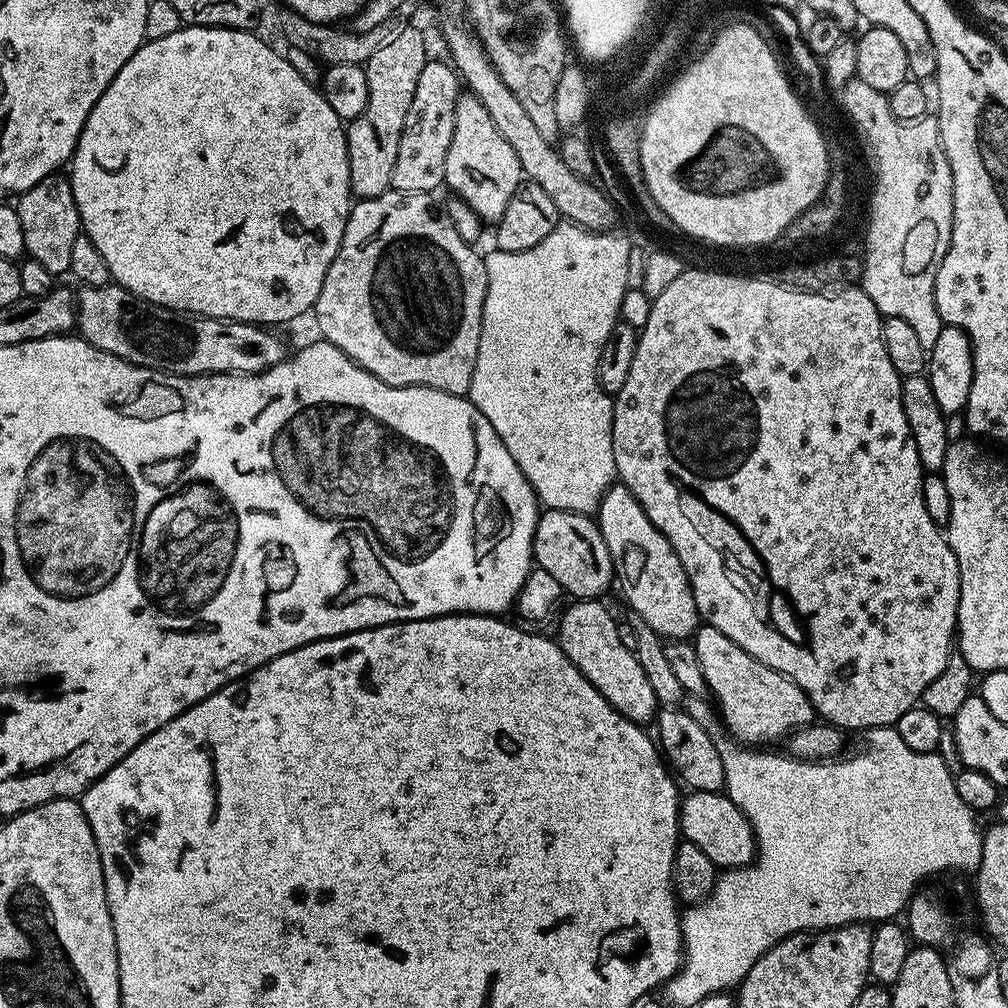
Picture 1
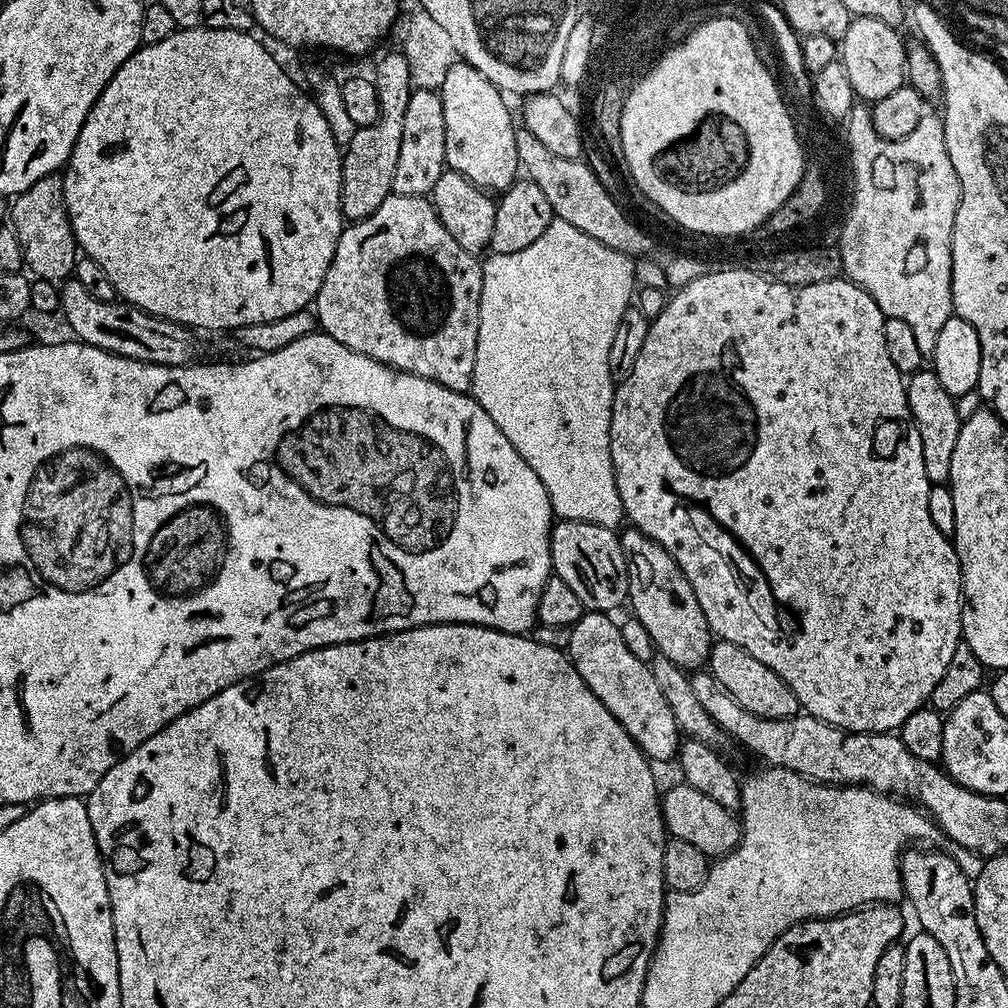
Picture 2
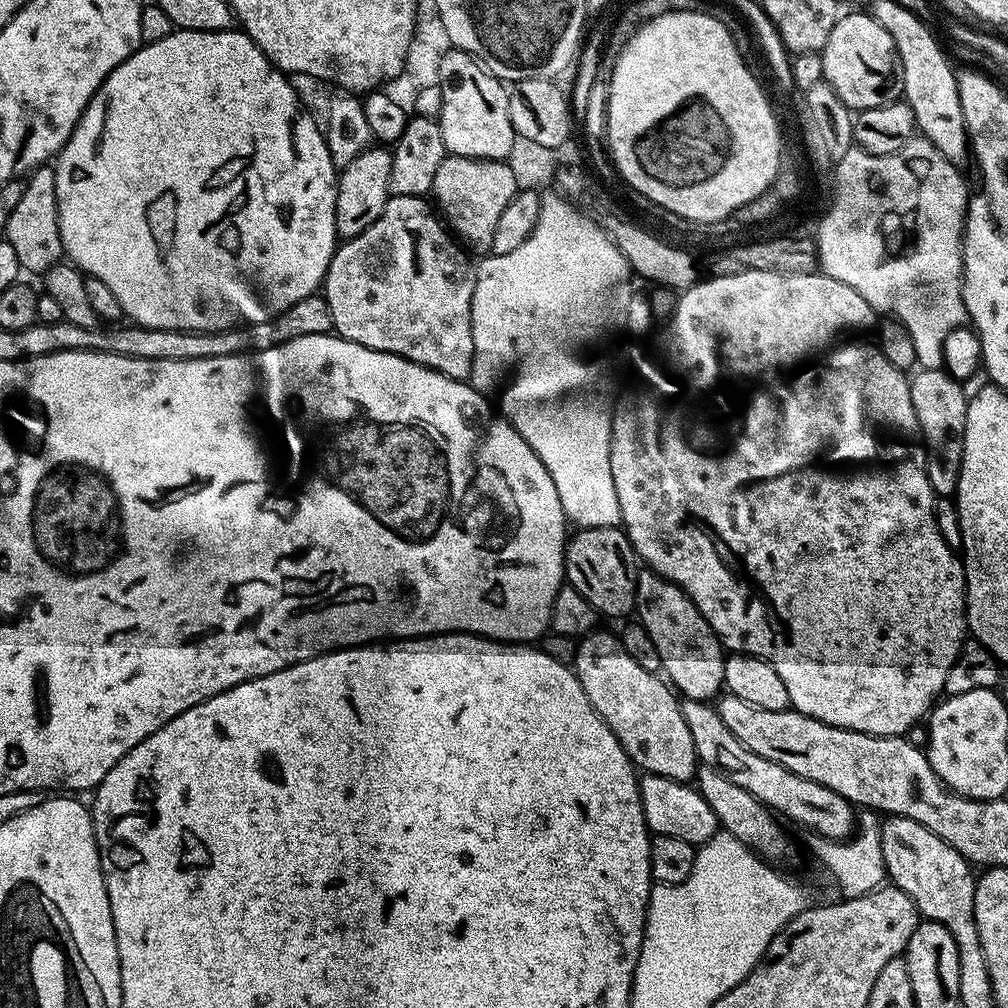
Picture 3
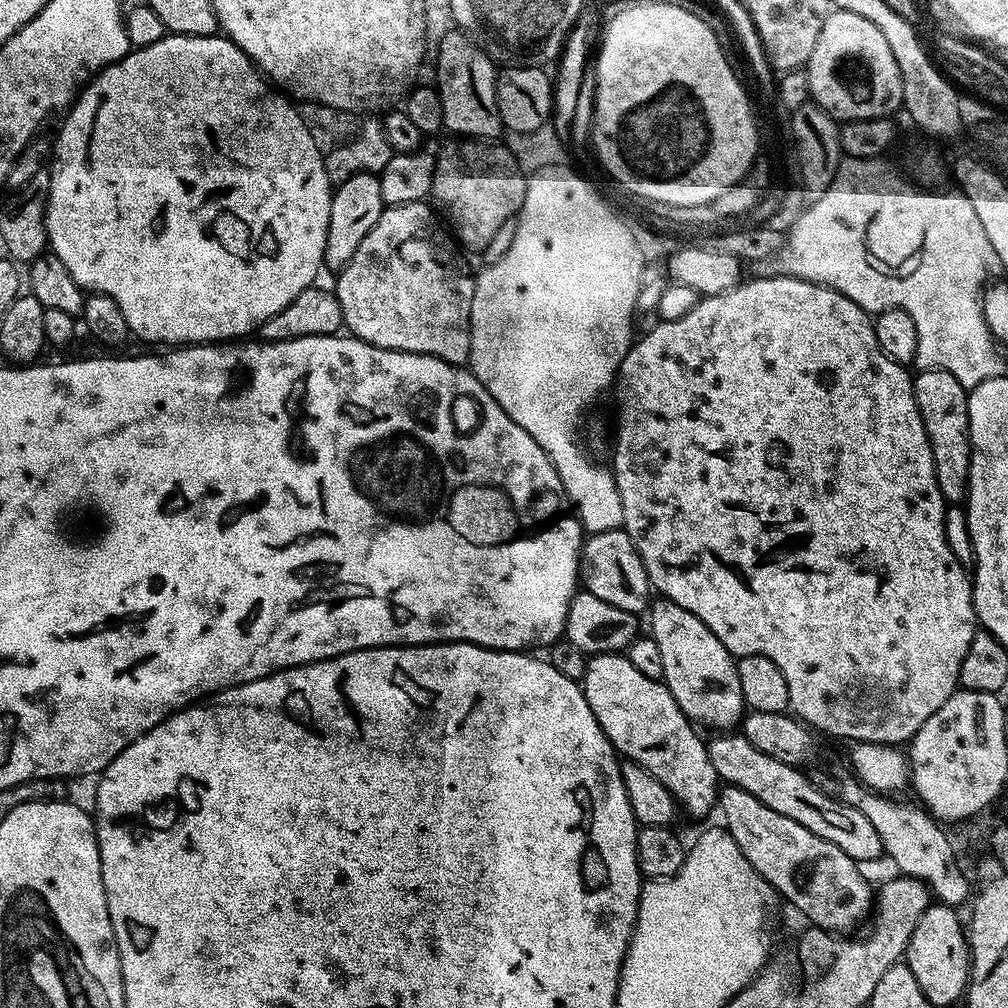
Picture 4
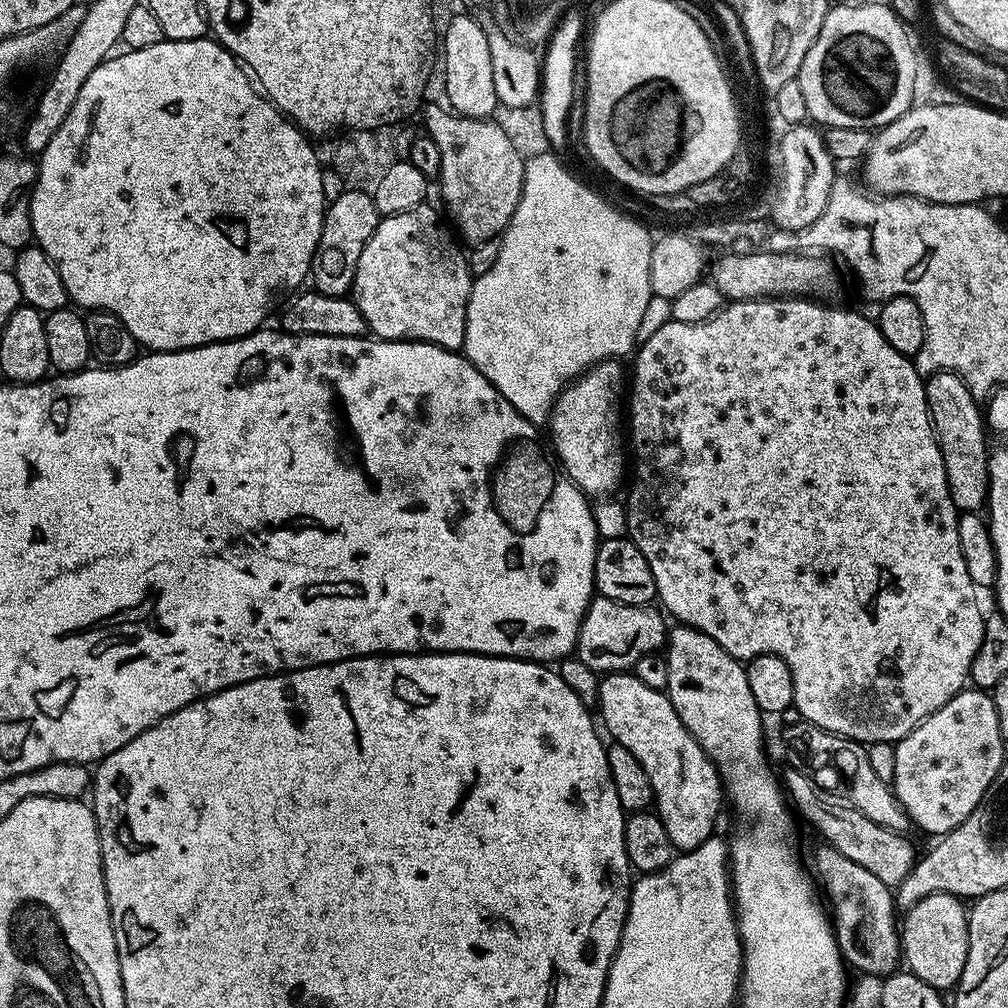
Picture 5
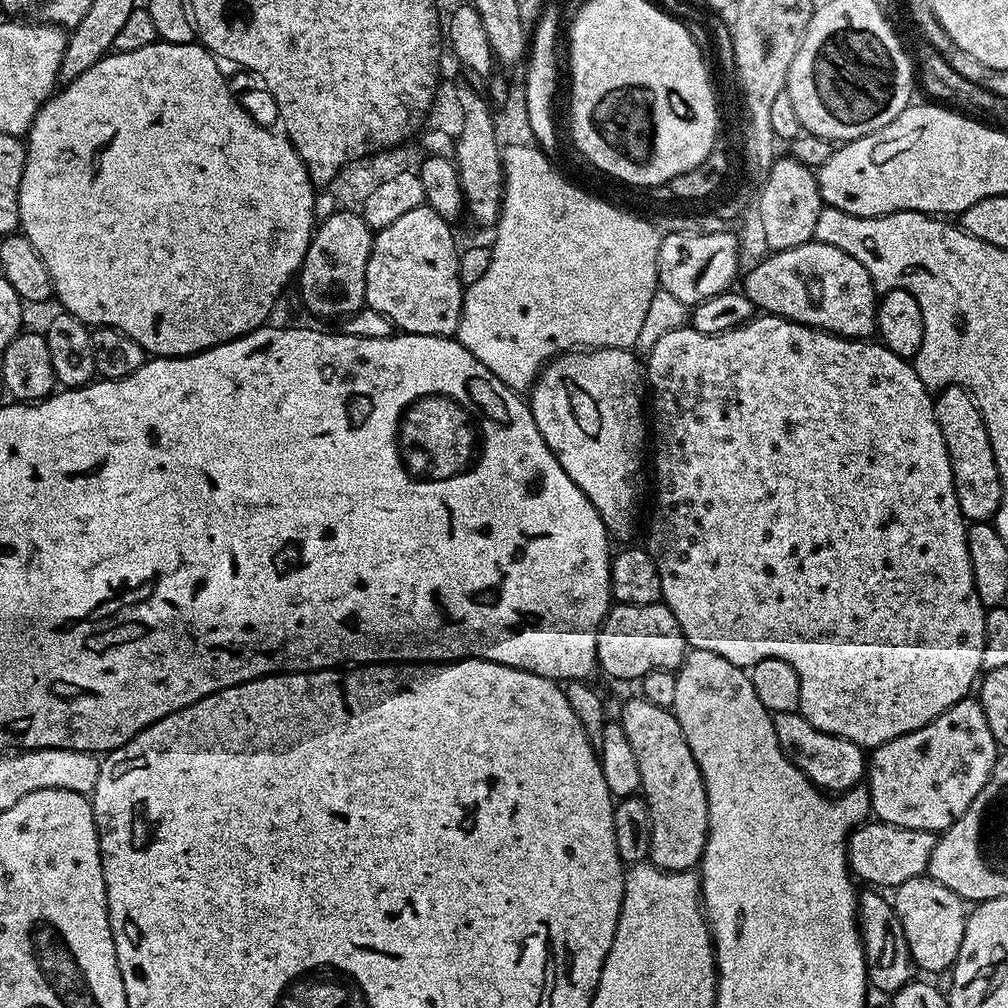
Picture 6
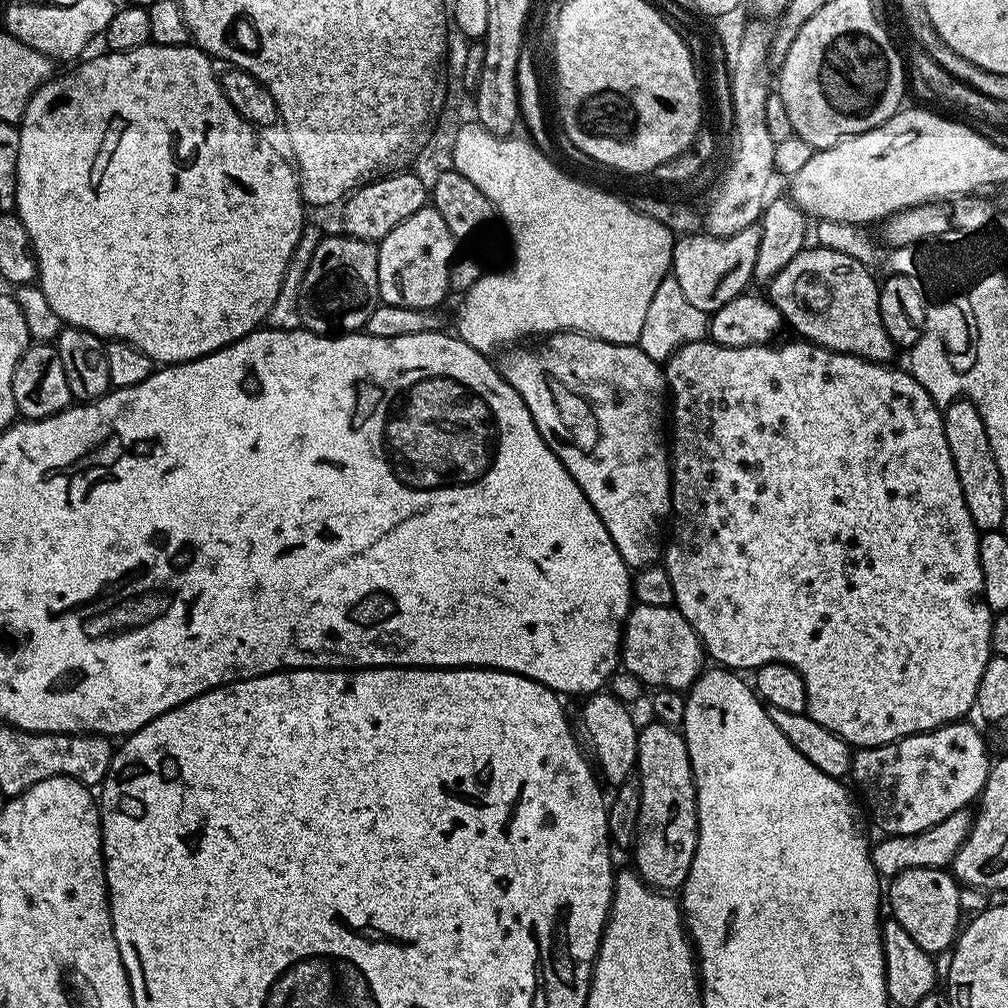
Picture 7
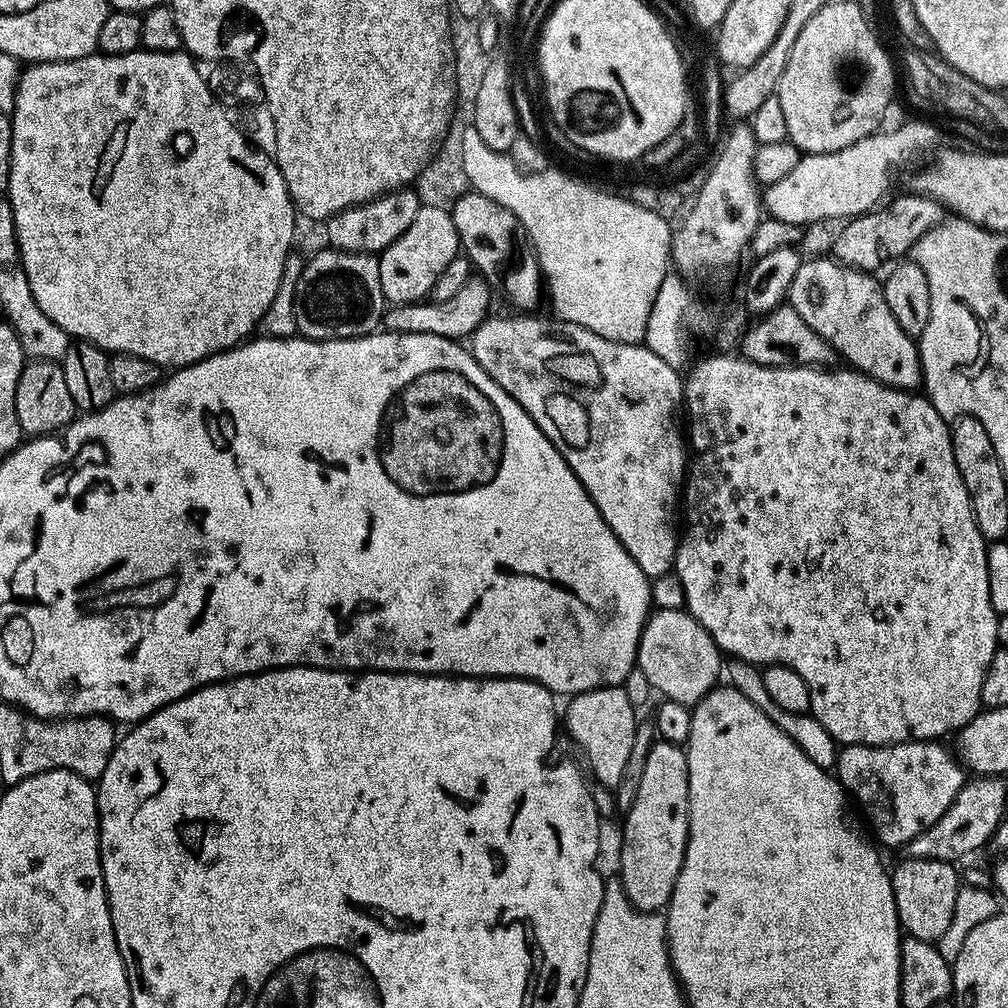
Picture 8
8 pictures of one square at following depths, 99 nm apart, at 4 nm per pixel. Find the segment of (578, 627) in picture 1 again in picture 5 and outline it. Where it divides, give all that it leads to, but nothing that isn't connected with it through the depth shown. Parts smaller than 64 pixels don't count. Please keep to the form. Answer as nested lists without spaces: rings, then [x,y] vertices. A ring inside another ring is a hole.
[[[631,671],[610,672],[610,673],[607,673],[607,675],[605,675],[603,677],[603,679],[601,679],[601,680],[604,680],[604,681],[602,681],[601,684],[600,684],[600,716],[601,717],[599,716],[599,719],[602,721],[602,724],[603,724],[602,719],[604,719],[604,724],[605,724],[606,727],[608,727],[609,734],[613,736],[611,739],[613,741],[615,741],[615,743],[621,744],[621,746],[623,748],[625,748],[626,750],[630,750],[630,754],[634,754],[634,758],[638,758],[638,762],[642,766],[642,770],[646,770],[646,778],[650,778],[650,786],[652,787],[652,795],[654,797],[654,811],[655,811],[656,815],[660,817],[660,821],[662,822],[662,826],[666,826],[666,834],[670,834],[670,842],[672,843],[673,849],[679,850],[680,852],[689,852],[690,850],[694,850],[698,846],[702,846],[702,842],[706,842],[707,840],[713,839],[715,832],[712,832],[712,831],[715,830],[716,819],[718,819],[719,816],[720,816],[720,803],[722,803],[723,800],[724,800],[724,803],[725,803],[725,800],[726,800],[726,792],[725,792],[725,789],[722,787],[722,776],[721,776],[721,773],[717,772],[716,766],[715,766],[715,764],[713,764],[711,758],[709,756],[707,756],[706,753],[704,753],[704,751],[702,750],[702,746],[698,746],[698,742],[690,734],[690,730],[686,730],[686,726],[682,722],[682,718],[678,718],[678,714],[676,713],[676,708],[670,702],[670,698],[668,697],[667,691],[659,692],[658,690],[654,690],[650,686],[646,686],[646,682],[638,682],[638,678]]]

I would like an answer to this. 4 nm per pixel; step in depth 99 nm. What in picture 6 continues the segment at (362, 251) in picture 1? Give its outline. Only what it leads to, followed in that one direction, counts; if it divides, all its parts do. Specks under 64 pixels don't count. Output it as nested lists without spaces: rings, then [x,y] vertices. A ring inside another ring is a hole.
[[[421,206],[402,214],[398,222],[379,229],[372,241],[372,253],[366,262],[367,307],[378,310],[392,323],[393,329],[409,336],[447,336],[457,335],[460,326],[460,311],[464,309],[465,285],[460,283],[458,262],[461,249],[456,248],[452,237],[453,225],[442,219],[433,208]]]

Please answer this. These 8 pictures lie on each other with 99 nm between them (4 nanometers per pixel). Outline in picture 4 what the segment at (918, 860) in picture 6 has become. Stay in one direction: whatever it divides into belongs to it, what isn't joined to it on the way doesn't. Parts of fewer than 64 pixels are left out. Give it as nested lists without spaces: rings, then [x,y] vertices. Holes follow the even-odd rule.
[[[742,734],[713,736],[716,737],[707,741],[710,762],[725,785],[733,784],[754,794],[754,798],[770,806],[770,810],[794,818],[794,822],[806,826],[806,830],[814,830],[818,838],[826,838],[826,842],[834,842],[838,850],[846,850],[854,861],[876,860],[885,855],[882,838],[878,836],[878,830],[874,830],[870,818],[866,818],[866,814],[854,806],[844,803],[843,799],[822,791],[819,783],[812,781],[811,784],[797,765],[782,762],[770,754],[762,754],[762,750],[754,747]]]

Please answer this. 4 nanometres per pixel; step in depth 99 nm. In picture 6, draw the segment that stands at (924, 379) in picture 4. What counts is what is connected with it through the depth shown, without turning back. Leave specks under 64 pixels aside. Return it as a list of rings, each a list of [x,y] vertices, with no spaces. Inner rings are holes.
[[[949,384],[947,388],[939,389],[934,403],[936,421],[942,430],[946,450],[950,454],[958,506],[962,510],[965,521],[991,521],[999,510],[1000,500],[1005,493],[1002,490],[998,466],[994,462],[994,450],[990,446],[990,438],[980,408],[968,389],[952,384]]]

